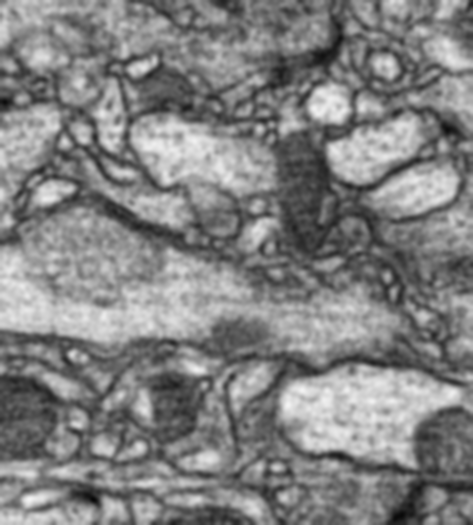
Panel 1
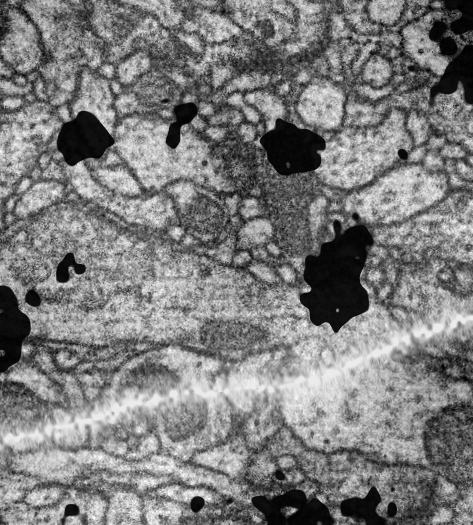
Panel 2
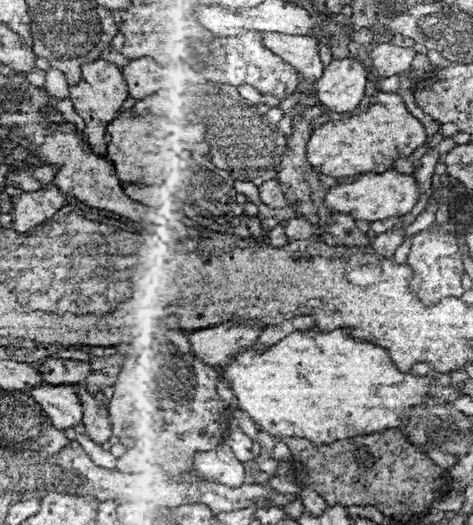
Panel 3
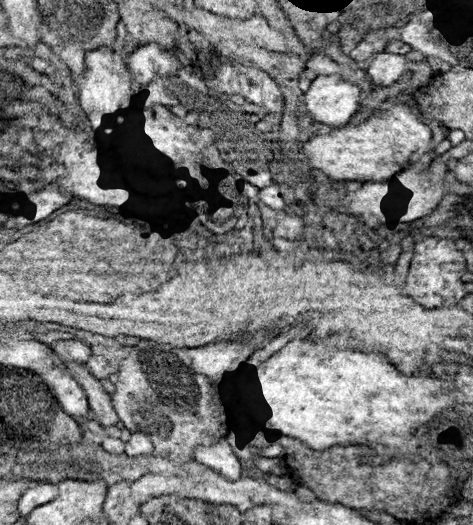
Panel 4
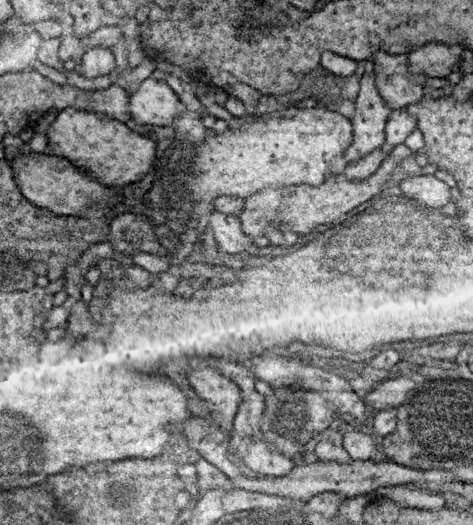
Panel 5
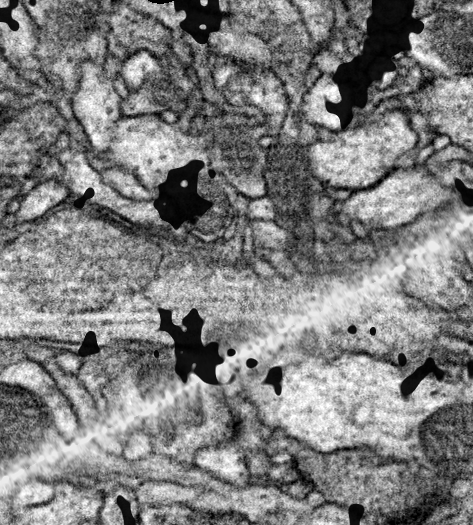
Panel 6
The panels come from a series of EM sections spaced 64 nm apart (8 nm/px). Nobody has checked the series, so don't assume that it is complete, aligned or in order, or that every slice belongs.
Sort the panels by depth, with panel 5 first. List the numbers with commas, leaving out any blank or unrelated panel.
5, 1, 2, 6, 4, 3

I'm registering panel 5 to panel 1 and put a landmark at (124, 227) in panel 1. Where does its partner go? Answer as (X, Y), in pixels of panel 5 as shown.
(356, 225)

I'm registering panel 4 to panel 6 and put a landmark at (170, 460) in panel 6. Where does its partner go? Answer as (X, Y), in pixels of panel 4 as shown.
(170, 453)

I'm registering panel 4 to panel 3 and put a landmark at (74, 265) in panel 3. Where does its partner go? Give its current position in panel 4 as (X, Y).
(72, 258)

